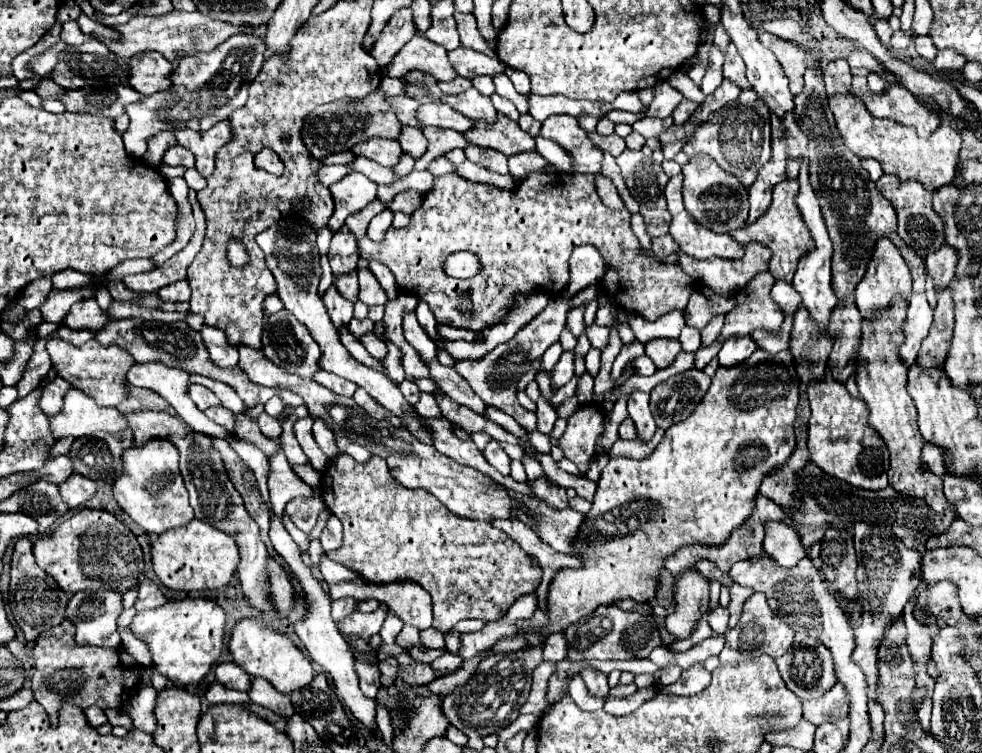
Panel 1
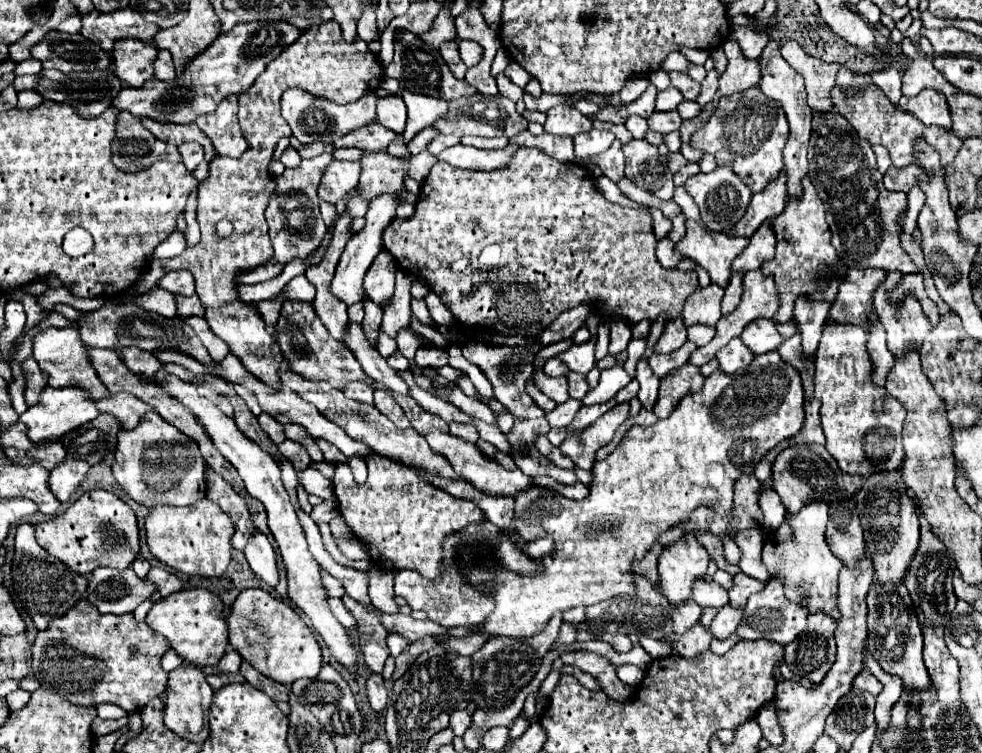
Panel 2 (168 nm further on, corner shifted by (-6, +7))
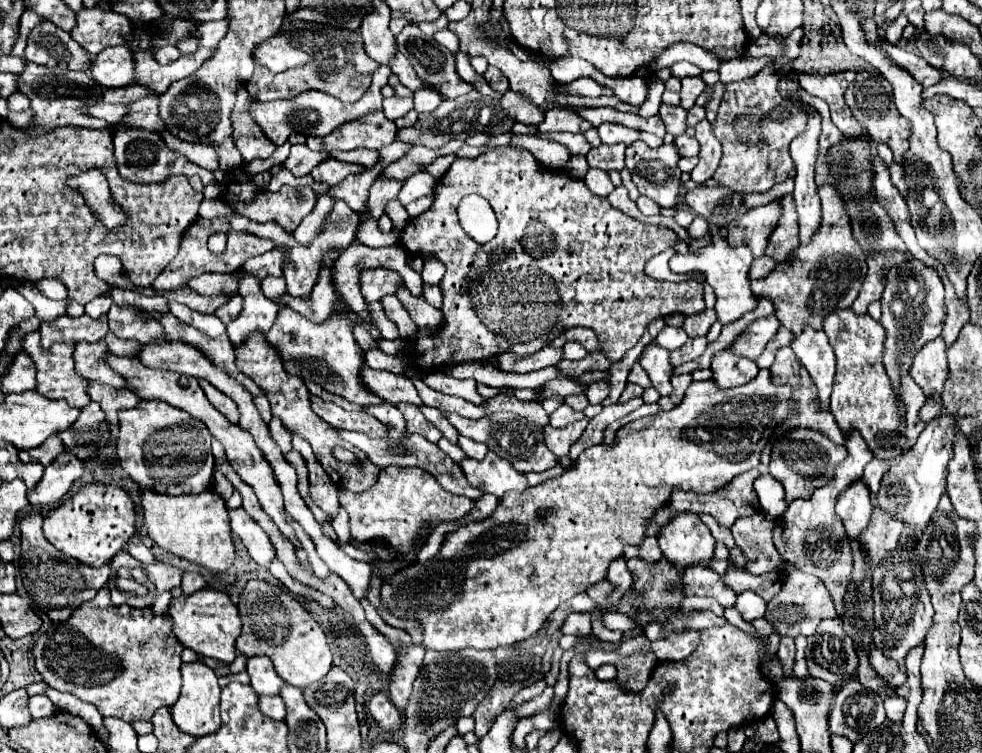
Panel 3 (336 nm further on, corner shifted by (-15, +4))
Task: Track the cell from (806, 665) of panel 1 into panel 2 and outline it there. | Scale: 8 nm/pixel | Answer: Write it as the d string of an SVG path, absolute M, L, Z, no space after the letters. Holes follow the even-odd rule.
M813 613L807 629L785 647L787 667L811 683L821 683L835 663L835 619L827 613Z

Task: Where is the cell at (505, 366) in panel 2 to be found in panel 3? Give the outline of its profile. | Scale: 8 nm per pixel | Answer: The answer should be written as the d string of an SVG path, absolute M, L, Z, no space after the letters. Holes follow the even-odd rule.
M500 396L500 398L490 398L484 406L488 412L500 412L500 410L508 410L514 414L520 414L524 418L528 418L534 424L546 426L550 422L550 414L538 404L538 402L526 402L526 400L518 400L512 396Z

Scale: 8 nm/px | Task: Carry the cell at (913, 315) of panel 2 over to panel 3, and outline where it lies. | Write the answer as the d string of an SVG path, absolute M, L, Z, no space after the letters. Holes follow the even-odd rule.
M942 336L924 344L924 348L918 350L918 354L912 358L910 376L924 390L926 396L932 392L942 392L942 384L948 376L946 346Z

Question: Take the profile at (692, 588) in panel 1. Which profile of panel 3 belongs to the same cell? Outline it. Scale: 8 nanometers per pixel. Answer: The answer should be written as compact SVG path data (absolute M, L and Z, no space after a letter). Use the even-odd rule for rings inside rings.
M692 514L676 516L676 520L662 530L658 542L668 562L678 570L708 564L716 546L708 528L704 528L702 520Z

